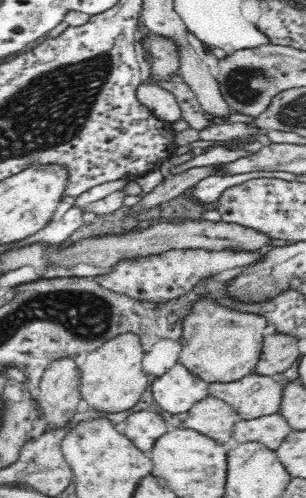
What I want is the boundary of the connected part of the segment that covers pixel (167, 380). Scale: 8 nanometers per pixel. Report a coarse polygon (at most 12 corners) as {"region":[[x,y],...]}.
{"region":[[178,363],[152,379],[162,411],[186,413],[208,383]]}

